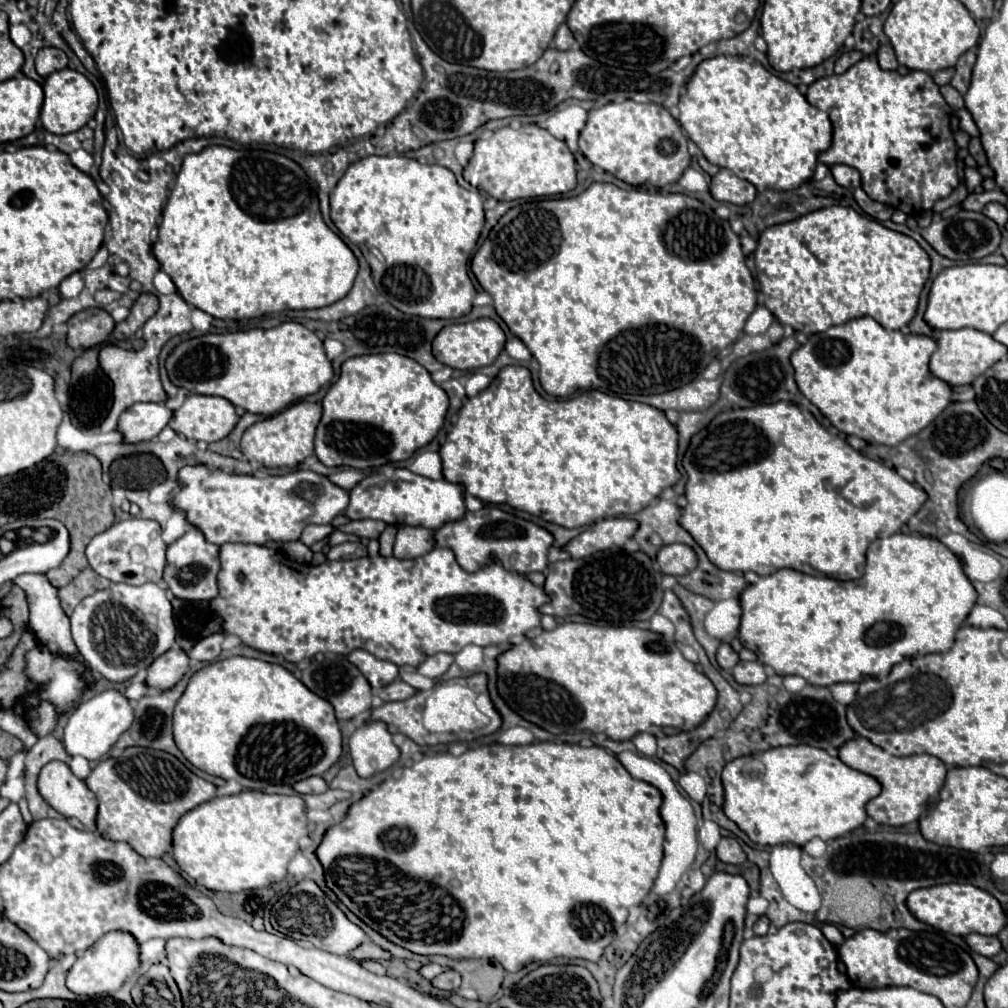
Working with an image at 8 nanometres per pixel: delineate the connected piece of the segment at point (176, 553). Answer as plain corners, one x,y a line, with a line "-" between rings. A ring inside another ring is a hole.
190,529
172,545
168,545
166,561
168,565
164,569
164,581
168,583
168,589
172,591
174,597
186,601
208,601
218,595
218,585
216,585
216,573
220,569
218,545
208,543
198,529

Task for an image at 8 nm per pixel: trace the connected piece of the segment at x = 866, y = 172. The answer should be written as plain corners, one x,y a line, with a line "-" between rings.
876,55
864,57
852,65
842,75
828,75
816,79
806,93
810,105
826,111
832,121
832,145
818,155
818,161
832,167
844,163
860,171
862,189
878,203
900,209
906,215
928,211
936,201
948,197
958,187
958,167
956,167
956,145
950,129
952,109
944,101
938,85
932,81
930,73
912,71
900,75
898,71
880,69

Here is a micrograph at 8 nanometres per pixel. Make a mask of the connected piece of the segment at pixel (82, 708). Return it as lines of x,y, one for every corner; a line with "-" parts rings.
108,689
108,691
98,693
96,697
80,703
72,711
72,715
68,717
68,723
64,727
62,743
70,755
82,755
90,761
98,761
110,751
110,747
130,727
132,721
134,721
134,711
130,707
130,701
122,693

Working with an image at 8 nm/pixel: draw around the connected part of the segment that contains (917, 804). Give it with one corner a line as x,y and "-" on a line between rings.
854,737
854,739
846,741
838,749
838,757
840,757
840,761
844,761
844,765
848,765
856,771
862,771
866,775
872,775
882,785
882,793
866,803
866,813
876,823
890,825
890,827
900,827
900,825
916,821
922,815
922,811
926,809
926,805
930,805
938,797
940,787
946,779
946,771
948,771
948,767
932,755
894,757
894,755
886,753
884,749
872,745
864,737

